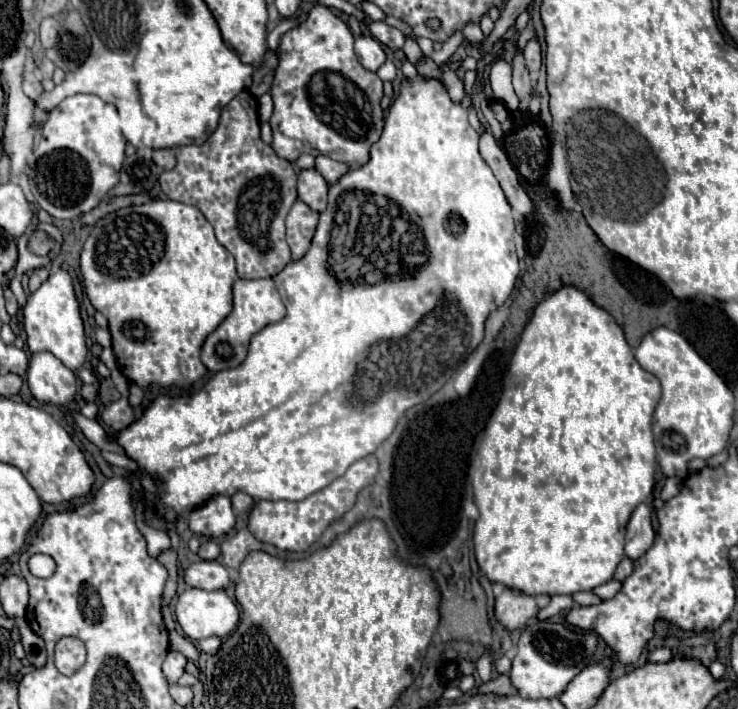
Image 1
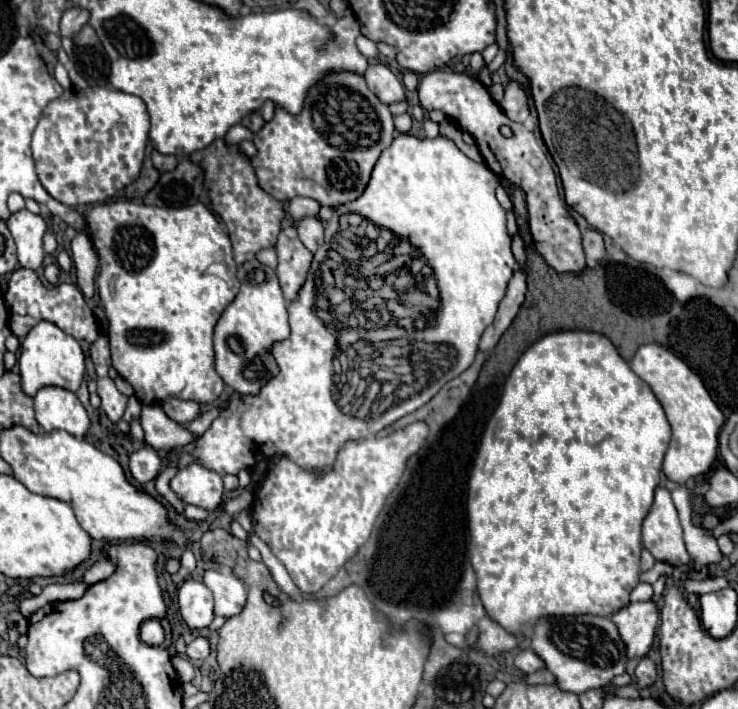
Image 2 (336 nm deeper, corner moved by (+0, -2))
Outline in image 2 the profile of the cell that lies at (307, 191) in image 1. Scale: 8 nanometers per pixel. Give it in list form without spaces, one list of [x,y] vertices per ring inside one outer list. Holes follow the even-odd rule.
[[[317,217],[301,219],[301,221],[297,223],[297,231],[299,231],[301,243],[303,243],[311,253],[315,253],[315,251],[323,245],[323,223],[321,223],[321,219],[317,219]]]

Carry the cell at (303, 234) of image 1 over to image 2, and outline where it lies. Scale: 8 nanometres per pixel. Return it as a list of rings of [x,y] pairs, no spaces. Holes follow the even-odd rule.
[[[293,225],[285,227],[279,233],[275,249],[277,249],[277,257],[279,257],[277,275],[279,275],[283,295],[287,301],[295,301],[299,289],[303,287],[303,283],[307,279],[307,271],[313,261],[313,255],[299,241],[297,229]]]

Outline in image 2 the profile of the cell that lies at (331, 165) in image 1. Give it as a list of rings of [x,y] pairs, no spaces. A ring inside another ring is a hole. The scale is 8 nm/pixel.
[[[295,197],[289,201],[287,207],[287,215],[291,217],[293,223],[301,221],[303,217],[317,217],[317,213],[319,213],[319,203],[307,197]]]

